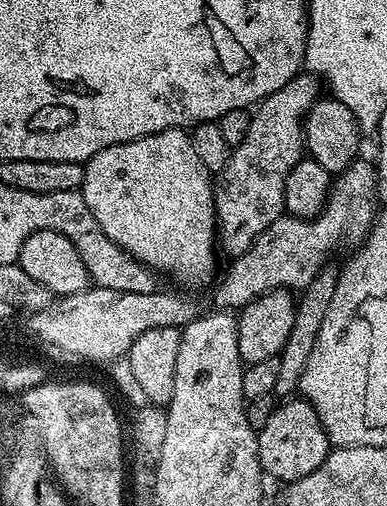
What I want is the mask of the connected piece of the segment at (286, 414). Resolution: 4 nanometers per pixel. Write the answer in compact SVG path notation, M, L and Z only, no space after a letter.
M287 399L276 404L273 415L269 415L269 423L257 430L257 436L259 462L264 474L268 478L276 477L282 483L305 479L305 475L317 471L333 448L315 408L302 399Z

